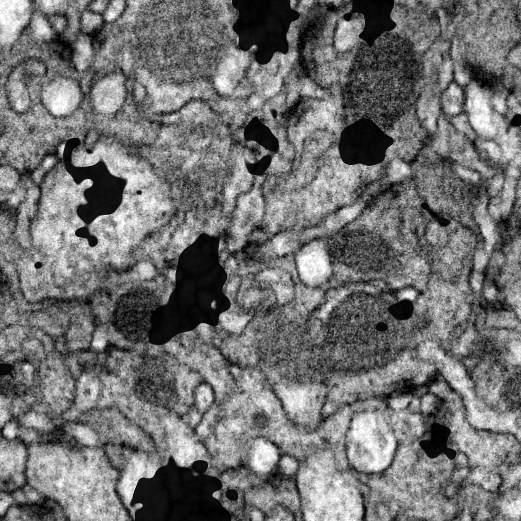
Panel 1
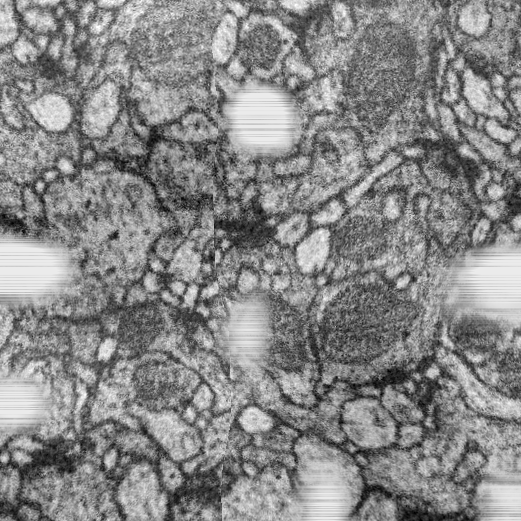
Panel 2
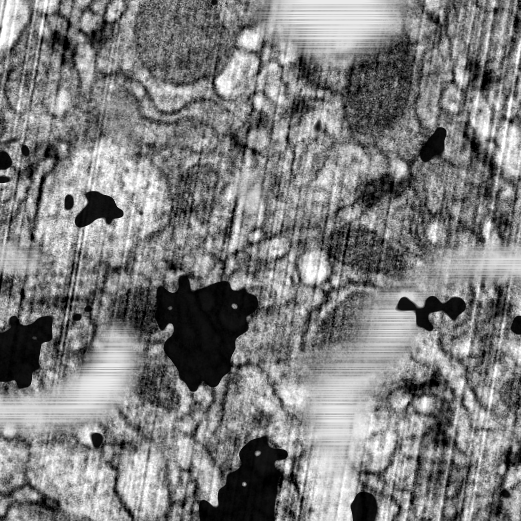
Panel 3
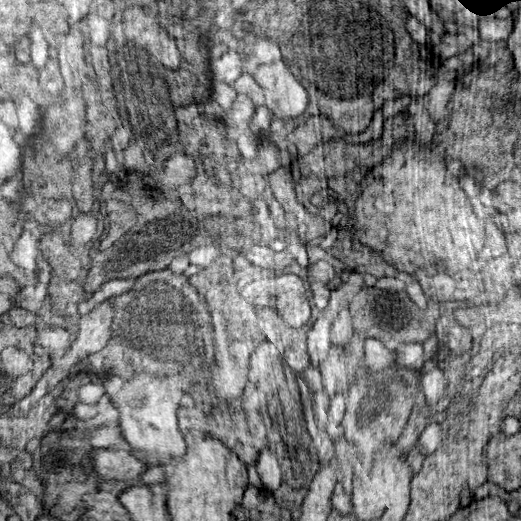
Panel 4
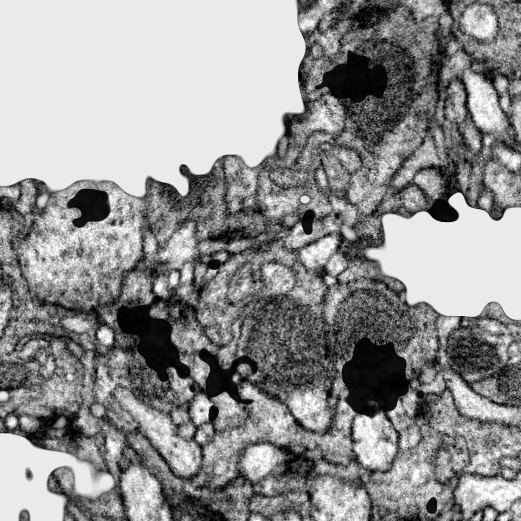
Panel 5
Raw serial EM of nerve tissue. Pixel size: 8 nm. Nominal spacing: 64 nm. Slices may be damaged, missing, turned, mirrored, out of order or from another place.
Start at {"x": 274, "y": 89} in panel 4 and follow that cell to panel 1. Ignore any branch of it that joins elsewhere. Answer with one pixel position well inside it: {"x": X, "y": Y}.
{"x": 233, "y": 68}

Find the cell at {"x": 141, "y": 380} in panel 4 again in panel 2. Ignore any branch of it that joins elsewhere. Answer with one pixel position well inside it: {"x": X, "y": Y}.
{"x": 369, "y": 425}

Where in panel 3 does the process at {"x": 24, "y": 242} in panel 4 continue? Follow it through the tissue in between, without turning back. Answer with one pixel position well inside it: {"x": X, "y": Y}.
{"x": 493, "y": 244}

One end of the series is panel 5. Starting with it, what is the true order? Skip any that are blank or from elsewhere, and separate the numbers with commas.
5, 2, 1, 3, 4

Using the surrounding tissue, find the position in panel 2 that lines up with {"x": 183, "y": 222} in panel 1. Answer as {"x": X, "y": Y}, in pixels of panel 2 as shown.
{"x": 186, "y": 239}

